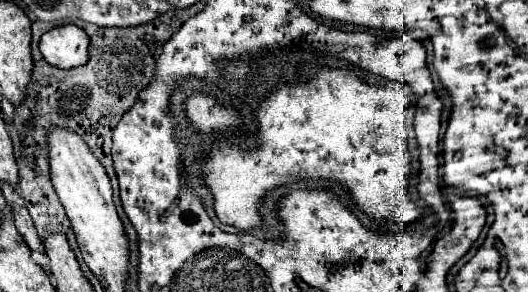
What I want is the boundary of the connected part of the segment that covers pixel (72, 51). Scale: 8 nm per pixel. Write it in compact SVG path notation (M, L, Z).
M60 25L46 31L40 39L40 53L58 69L72 69L86 65L90 39L84 29L76 25Z

